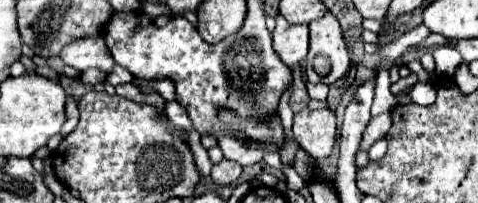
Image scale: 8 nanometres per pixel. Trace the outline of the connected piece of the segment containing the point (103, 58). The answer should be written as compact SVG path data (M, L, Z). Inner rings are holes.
M97 33L89 39L79 39L73 45L61 51L61 59L65 65L75 67L77 71L85 71L89 67L103 69L107 73L113 71L113 57L105 45L103 33Z

